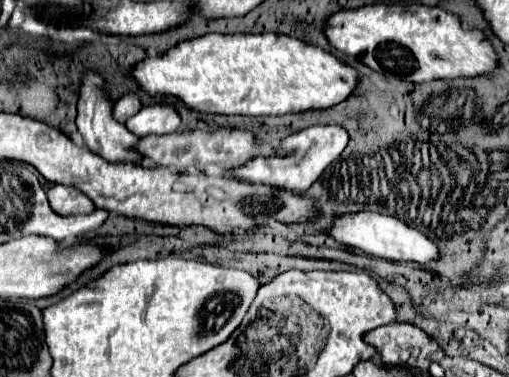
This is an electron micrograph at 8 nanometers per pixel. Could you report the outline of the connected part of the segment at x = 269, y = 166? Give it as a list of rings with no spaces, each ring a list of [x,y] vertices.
[[[316,125],[302,129],[294,135],[288,135],[286,139],[280,141],[280,149],[294,149],[296,153],[292,157],[254,157],[250,163],[244,167],[230,171],[232,177],[240,177],[244,181],[254,181],[254,183],[268,183],[274,187],[288,187],[288,191],[306,191],[322,173],[324,169],[340,157],[340,153],[346,149],[350,137],[344,127],[338,125]]]

